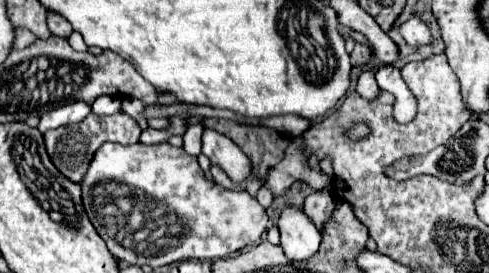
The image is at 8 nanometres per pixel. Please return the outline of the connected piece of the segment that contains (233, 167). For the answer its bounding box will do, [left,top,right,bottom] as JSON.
[202,128,250,182]

